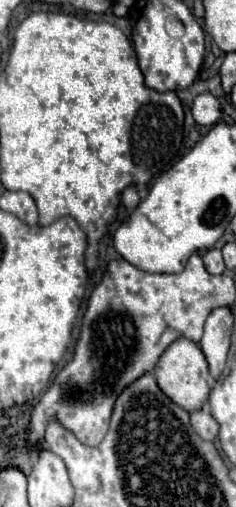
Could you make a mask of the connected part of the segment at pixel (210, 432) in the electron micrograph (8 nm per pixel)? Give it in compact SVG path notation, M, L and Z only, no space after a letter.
M204 409L190 413L190 425L206 441L214 441L216 435L218 435L218 423L216 423L216 419L208 411L204 411Z

